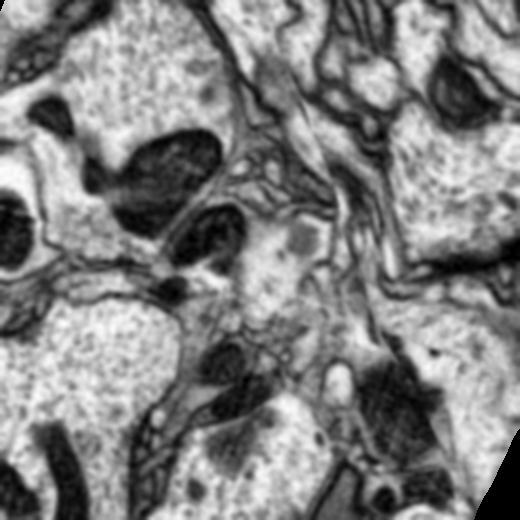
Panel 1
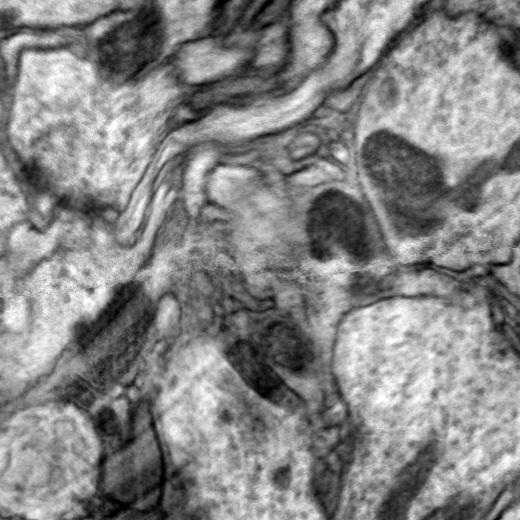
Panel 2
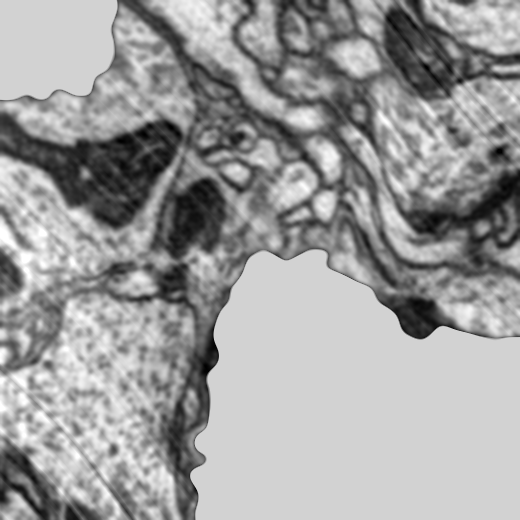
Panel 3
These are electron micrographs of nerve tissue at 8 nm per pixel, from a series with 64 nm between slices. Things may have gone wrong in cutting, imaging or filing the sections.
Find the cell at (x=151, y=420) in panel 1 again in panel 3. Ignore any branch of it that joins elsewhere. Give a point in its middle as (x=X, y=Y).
(x=191, y=405)

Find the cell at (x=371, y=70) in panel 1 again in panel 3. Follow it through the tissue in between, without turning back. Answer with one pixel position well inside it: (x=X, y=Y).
(x=358, y=58)

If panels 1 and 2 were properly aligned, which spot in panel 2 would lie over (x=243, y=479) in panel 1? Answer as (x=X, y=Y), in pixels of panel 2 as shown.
(x=237, y=452)

